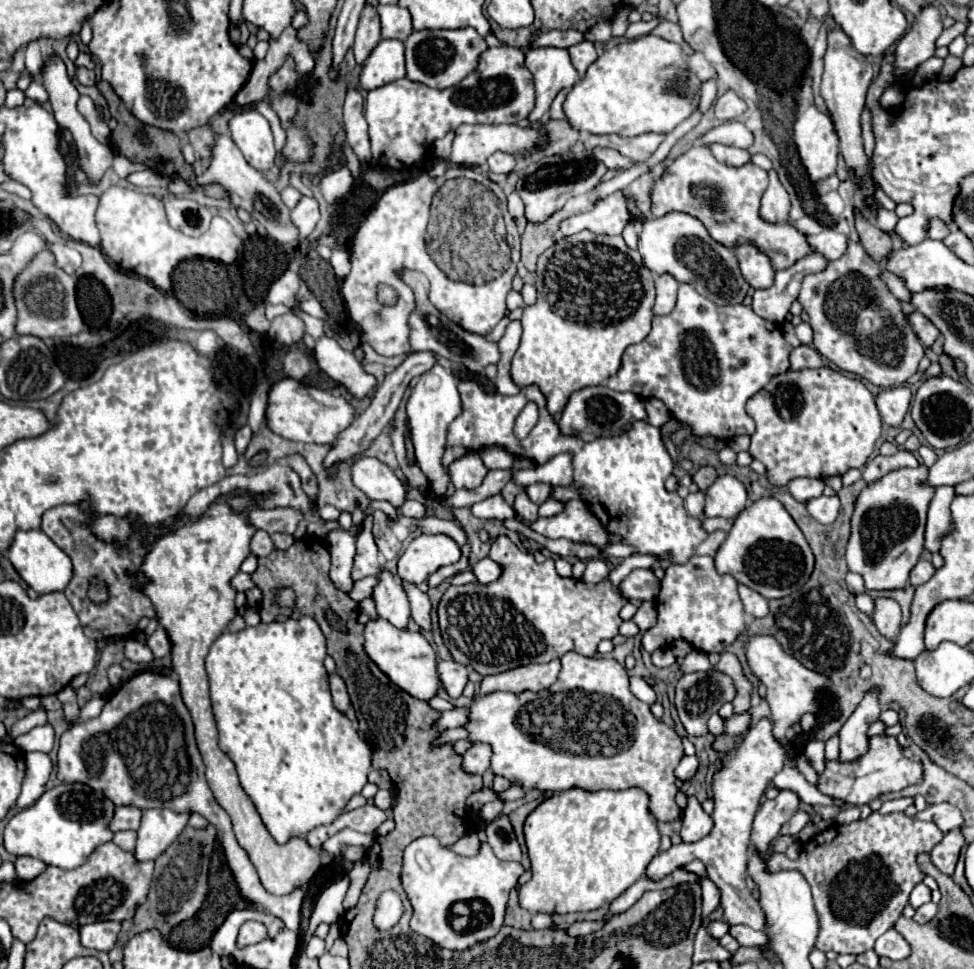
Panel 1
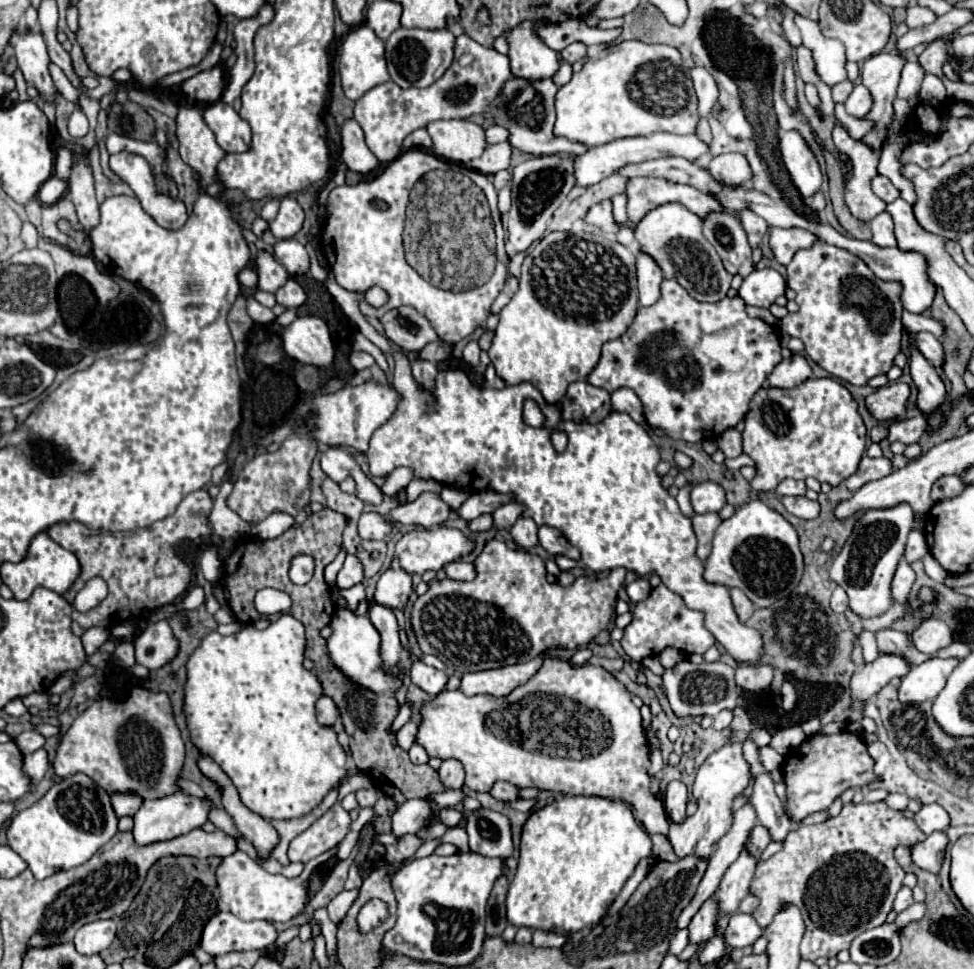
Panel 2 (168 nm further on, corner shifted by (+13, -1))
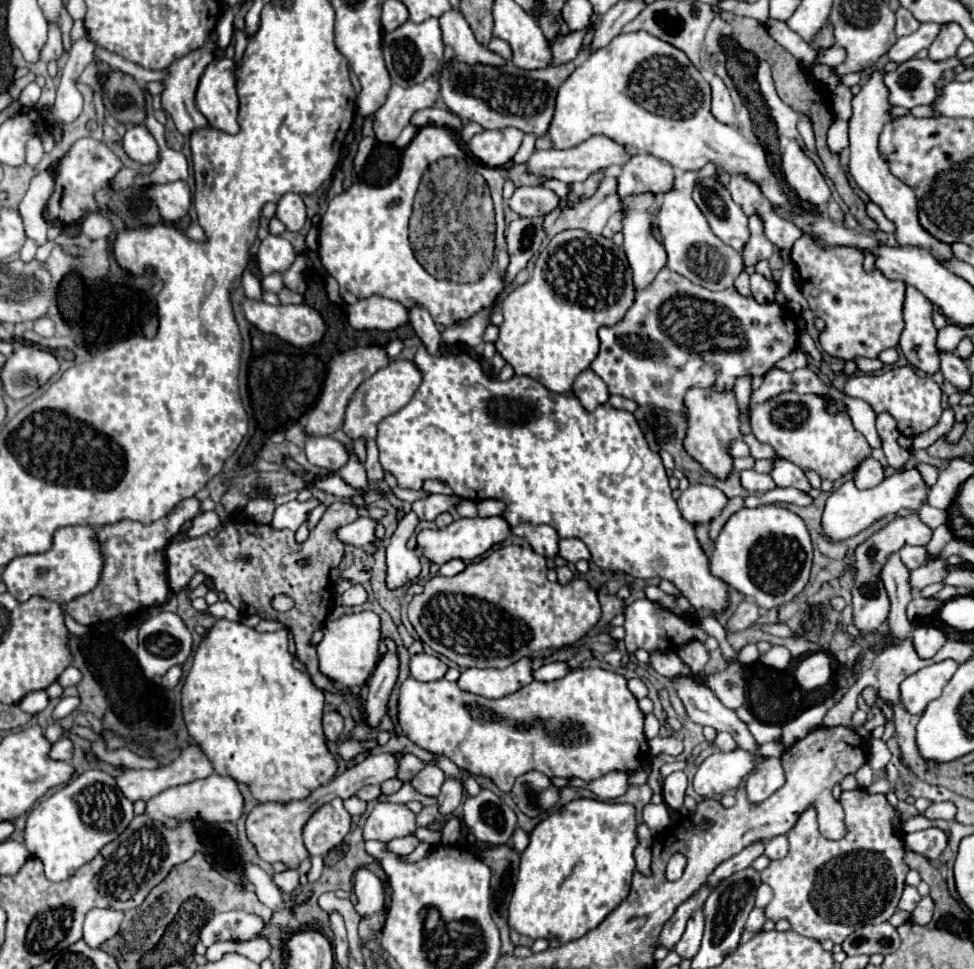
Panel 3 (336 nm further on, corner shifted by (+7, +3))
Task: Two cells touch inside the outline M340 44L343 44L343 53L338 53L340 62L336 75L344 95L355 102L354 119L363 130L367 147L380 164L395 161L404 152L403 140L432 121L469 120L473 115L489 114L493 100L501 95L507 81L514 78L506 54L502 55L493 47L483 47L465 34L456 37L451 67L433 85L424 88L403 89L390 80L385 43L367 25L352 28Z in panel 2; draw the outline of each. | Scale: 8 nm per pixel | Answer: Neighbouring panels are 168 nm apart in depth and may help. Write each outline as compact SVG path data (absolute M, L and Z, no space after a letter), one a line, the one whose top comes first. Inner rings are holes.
M365 24L356 26L348 32L340 44L343 44L343 53L338 53L340 62L336 75L348 99L353 101L360 99L373 87L390 80L385 58L385 43L376 37L373 29L367 28Z
M460 35L456 37L451 67L433 85L424 88L408 87L403 89L394 83L393 80L381 83L381 85L373 87L360 99L354 101L354 119L361 126L367 147L369 147L371 153L377 157L380 164L388 165L395 161L401 155L401 152L404 152L402 148L403 140L416 129L424 129L432 121L441 119L469 120L469 117L473 117L473 115L489 114L491 103L501 95L507 81L511 81L513 78L514 75L511 73L509 57L506 54L502 55L493 47L483 47L483 45L479 45L477 41L474 41L468 35Z

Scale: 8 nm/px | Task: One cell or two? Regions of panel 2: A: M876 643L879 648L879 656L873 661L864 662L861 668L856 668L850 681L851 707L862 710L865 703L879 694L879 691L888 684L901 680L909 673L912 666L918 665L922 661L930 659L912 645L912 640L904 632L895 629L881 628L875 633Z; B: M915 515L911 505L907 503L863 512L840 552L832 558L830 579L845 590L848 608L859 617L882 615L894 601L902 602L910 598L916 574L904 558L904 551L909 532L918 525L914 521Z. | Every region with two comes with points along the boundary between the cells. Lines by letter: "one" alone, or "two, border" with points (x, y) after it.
A: two, border (880, 653), (901, 653), (909, 660), (911, 666)
B: two, border (903, 558), (898, 562), (890, 584), (890, 592), (894, 600)

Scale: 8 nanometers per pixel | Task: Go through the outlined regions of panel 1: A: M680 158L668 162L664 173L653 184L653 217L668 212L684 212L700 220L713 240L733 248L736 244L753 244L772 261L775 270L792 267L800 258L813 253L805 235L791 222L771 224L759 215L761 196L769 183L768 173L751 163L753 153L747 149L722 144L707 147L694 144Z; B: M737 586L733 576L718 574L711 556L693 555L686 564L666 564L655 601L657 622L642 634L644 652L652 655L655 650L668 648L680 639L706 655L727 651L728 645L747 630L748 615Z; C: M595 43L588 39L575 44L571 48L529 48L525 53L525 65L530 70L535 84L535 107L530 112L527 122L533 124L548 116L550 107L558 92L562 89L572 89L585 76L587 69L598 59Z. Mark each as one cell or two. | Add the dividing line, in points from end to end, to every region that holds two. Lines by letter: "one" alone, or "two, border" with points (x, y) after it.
A: two, border (709, 147), (711, 153), (727, 165), (738, 166), (750, 163)
B: one
C: two, border (567, 49), (570, 61), (580, 79)

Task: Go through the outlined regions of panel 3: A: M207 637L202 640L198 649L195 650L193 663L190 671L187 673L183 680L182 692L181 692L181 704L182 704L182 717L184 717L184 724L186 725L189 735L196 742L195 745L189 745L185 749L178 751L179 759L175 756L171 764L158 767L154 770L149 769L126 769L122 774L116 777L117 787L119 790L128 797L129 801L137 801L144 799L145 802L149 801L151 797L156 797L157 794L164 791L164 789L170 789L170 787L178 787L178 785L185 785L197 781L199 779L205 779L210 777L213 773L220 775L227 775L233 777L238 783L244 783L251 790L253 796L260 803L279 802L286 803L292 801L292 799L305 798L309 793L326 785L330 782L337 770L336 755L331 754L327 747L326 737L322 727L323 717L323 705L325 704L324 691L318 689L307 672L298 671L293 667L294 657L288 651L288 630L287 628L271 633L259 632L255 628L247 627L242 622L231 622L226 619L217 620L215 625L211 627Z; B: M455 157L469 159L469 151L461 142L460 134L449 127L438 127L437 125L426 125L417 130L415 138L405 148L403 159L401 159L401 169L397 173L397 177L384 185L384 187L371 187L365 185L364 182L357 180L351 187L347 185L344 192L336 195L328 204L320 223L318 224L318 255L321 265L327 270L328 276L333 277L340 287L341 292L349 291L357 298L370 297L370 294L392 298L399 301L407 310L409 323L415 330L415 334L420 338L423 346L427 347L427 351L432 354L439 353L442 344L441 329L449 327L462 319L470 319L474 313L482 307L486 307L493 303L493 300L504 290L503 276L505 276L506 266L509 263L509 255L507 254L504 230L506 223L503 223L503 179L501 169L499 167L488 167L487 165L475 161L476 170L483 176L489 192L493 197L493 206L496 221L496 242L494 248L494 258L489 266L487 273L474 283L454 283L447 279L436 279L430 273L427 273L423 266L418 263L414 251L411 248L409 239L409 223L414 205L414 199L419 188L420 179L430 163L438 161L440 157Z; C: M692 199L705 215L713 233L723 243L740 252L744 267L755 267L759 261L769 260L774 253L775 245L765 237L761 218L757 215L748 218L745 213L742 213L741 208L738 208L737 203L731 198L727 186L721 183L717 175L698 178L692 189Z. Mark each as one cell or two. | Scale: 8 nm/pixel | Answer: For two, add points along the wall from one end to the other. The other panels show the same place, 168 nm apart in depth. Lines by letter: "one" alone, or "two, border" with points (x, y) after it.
A: two, border (196, 744), (211, 761), (216, 772)
B: two, border (407, 311), (413, 304), (418, 304), (428, 311), (432, 320), (441, 328)
C: two, border (748, 218), (748, 239), (741, 247), (740, 252)

